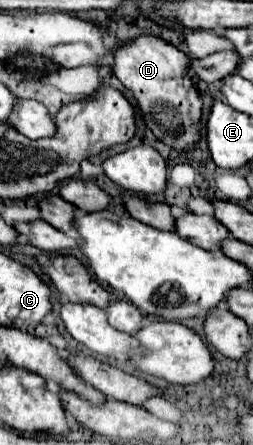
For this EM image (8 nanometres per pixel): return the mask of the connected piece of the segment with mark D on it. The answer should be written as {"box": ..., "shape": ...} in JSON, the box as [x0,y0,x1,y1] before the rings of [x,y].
{"box":[112,36,202,154],"shape":[[[140,36],[124,48],[114,50],[112,66],[116,78],[128,90],[132,90],[146,126],[160,142],[178,150],[180,154],[194,148],[194,144],[200,140],[202,98],[190,76],[190,62],[190,56],[180,52],[176,46],[156,36]]]}

